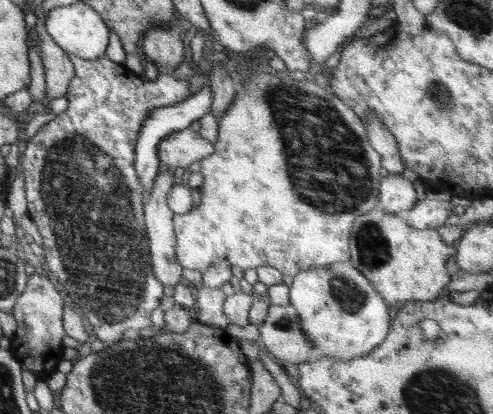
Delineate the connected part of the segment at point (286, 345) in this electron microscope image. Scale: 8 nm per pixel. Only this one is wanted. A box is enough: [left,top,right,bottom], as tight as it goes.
[258,305,315,364]

